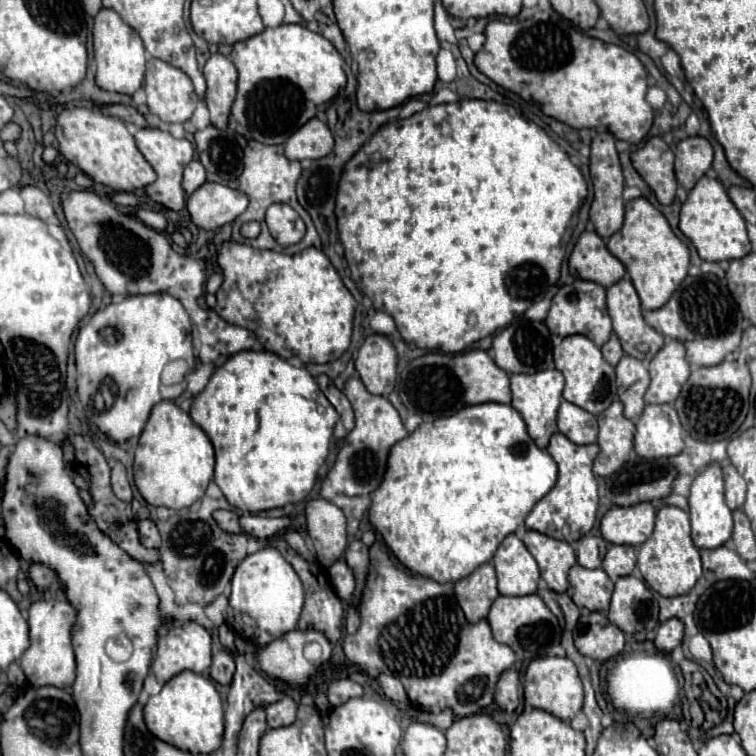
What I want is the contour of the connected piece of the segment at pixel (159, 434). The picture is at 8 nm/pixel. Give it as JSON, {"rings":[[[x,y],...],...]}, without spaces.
{"rings":[[[173,401],[157,403],[135,449],[133,477],[143,499],[153,507],[169,507],[173,511],[187,509],[205,495],[213,479],[213,465],[213,445],[203,429],[193,423],[189,413]]]}

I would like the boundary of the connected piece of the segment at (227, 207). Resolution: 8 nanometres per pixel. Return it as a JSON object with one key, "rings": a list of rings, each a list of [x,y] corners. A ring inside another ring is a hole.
{"rings":[[[203,183],[189,199],[187,209],[197,227],[215,231],[233,223],[247,209],[247,195],[221,183]]]}

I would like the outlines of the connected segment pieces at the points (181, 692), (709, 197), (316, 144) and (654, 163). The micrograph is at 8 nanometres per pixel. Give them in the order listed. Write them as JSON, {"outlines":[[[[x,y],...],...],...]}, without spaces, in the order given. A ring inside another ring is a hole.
{"outlines":[[[[183,671],[163,685],[163,689],[149,697],[145,705],[147,729],[165,743],[189,751],[193,755],[213,753],[223,741],[223,705],[211,679],[193,671]]],[[[703,175],[697,185],[689,191],[687,201],[681,207],[679,229],[685,237],[693,241],[699,251],[699,257],[705,261],[725,261],[725,259],[741,259],[751,253],[751,243],[745,229],[745,219],[729,199],[725,187],[719,179]]],[[[313,117],[307,121],[291,139],[285,143],[287,159],[303,161],[303,159],[321,159],[333,151],[333,135],[327,123]]],[[[651,137],[643,149],[631,155],[633,167],[655,191],[661,205],[671,205],[675,199],[677,179],[673,173],[673,153],[661,137]]]]}

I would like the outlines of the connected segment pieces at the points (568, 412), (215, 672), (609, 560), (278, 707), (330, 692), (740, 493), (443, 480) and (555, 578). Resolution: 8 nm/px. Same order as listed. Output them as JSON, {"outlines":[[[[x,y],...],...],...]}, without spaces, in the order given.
{"outlines":[[[[563,401],[559,407],[557,425],[559,431],[577,445],[595,443],[597,439],[597,417],[569,401]]],[[[217,651],[213,655],[213,663],[211,663],[211,679],[217,681],[217,683],[231,683],[233,679],[233,673],[235,673],[235,659],[229,651]]],[[[609,545],[607,555],[603,559],[603,571],[615,581],[619,577],[631,575],[637,563],[637,555],[633,547],[627,545]]],[[[283,697],[281,701],[267,705],[265,711],[267,711],[267,725],[269,727],[285,727],[295,721],[297,703],[291,697]]],[[[333,679],[327,685],[327,697],[333,707],[343,705],[345,701],[361,695],[363,695],[363,687],[351,679]]],[[[725,465],[723,475],[725,475],[725,501],[729,509],[731,511],[741,509],[745,503],[745,491],[747,491],[745,479],[735,471],[733,465]]],[[[481,403],[481,405],[471,405],[465,407],[463,411],[457,411],[451,417],[443,417],[443,419],[435,419],[431,423],[421,423],[413,433],[409,433],[405,439],[401,439],[399,443],[395,443],[395,447],[391,449],[391,459],[389,459],[389,467],[387,467],[387,475],[379,487],[379,491],[371,493],[371,509],[369,509],[369,521],[371,525],[383,535],[385,543],[389,545],[389,549],[395,553],[395,557],[411,571],[431,577],[439,583],[447,583],[447,581],[459,581],[467,575],[471,575],[479,565],[489,563],[493,559],[493,553],[497,551],[499,543],[517,531],[519,525],[523,525],[527,513],[533,509],[533,505],[547,495],[553,485],[557,481],[557,463],[553,461],[553,457],[539,449],[533,439],[527,433],[525,421],[519,415],[519,411],[515,411],[511,405],[503,405],[503,403]]],[[[533,529],[525,531],[523,543],[529,549],[529,553],[535,557],[541,577],[547,581],[549,589],[553,589],[555,593],[565,593],[569,587],[567,573],[577,563],[573,547],[565,541],[553,539]]]]}

